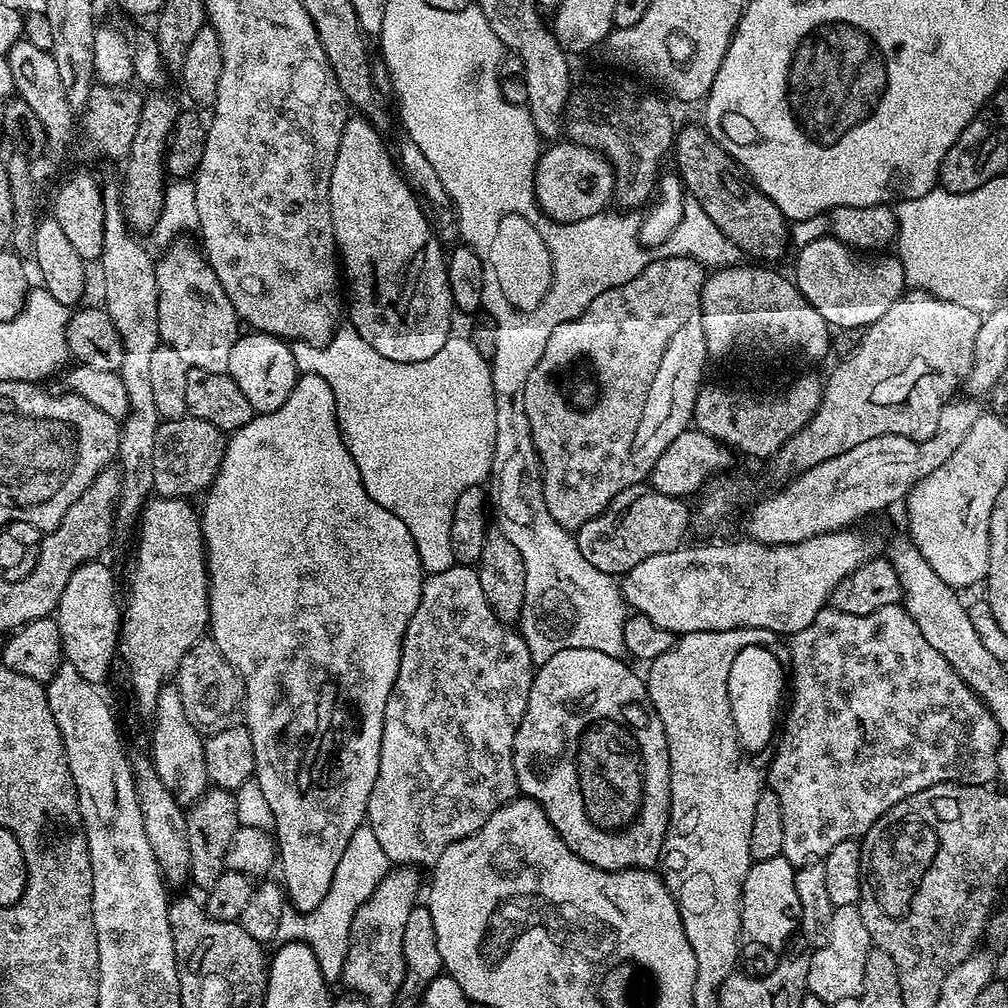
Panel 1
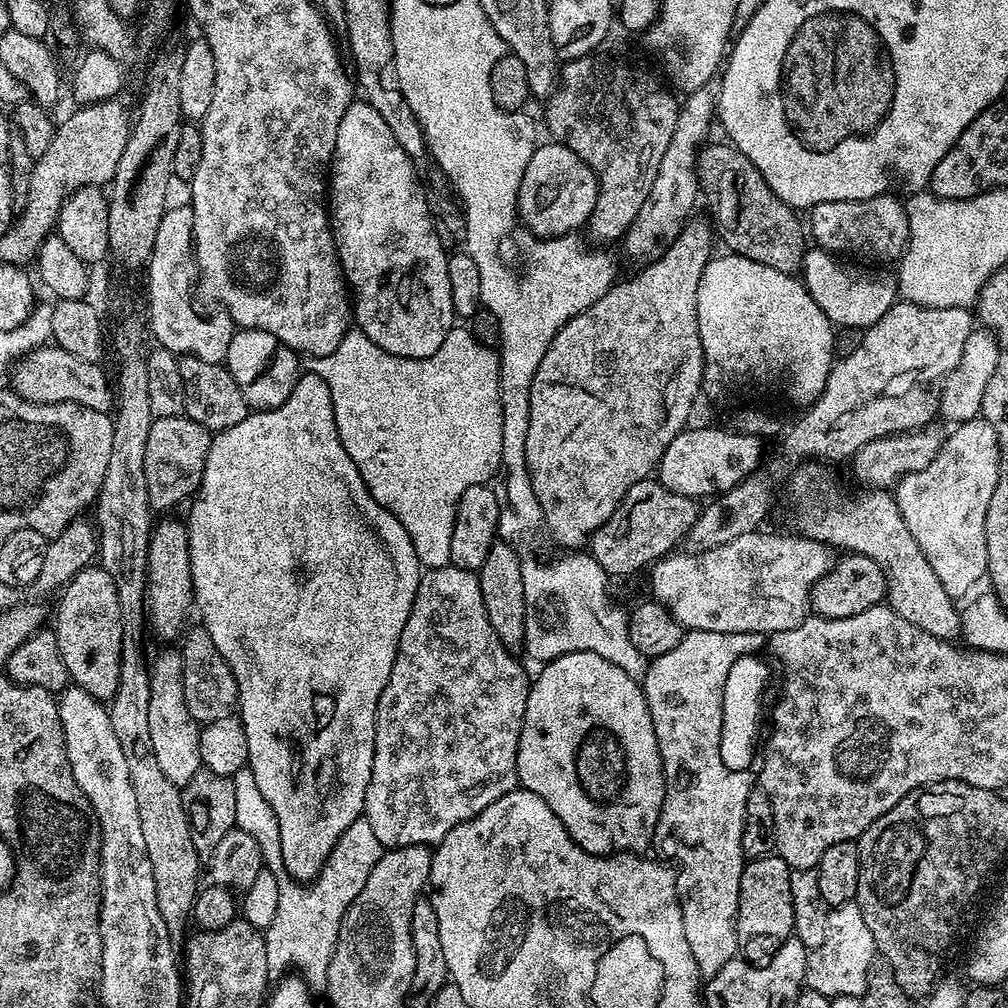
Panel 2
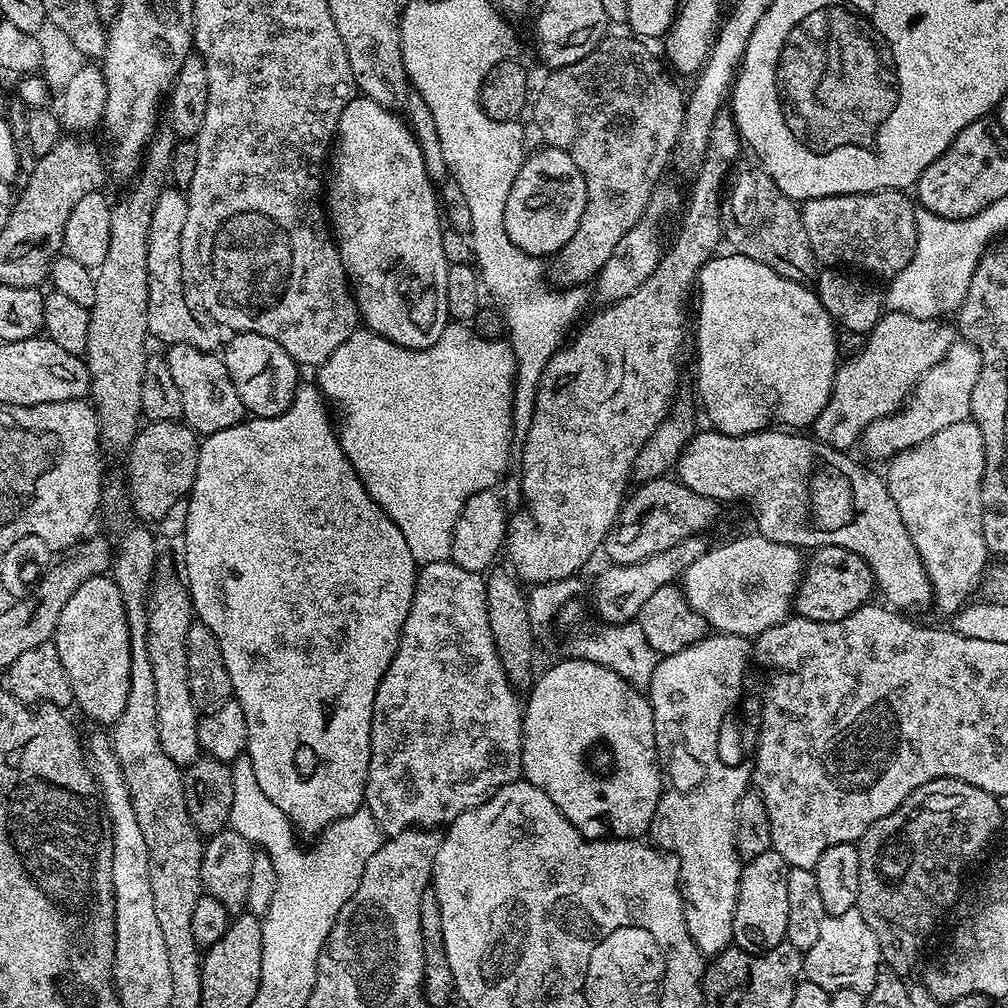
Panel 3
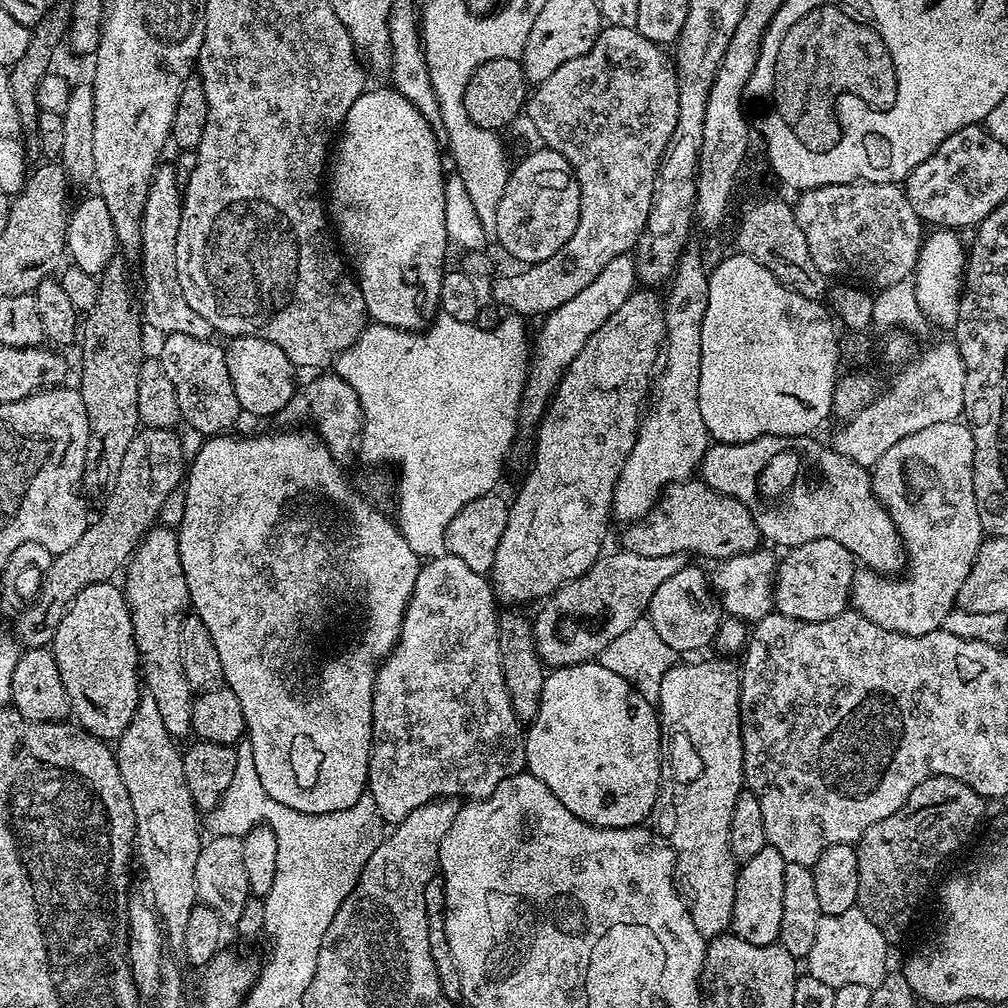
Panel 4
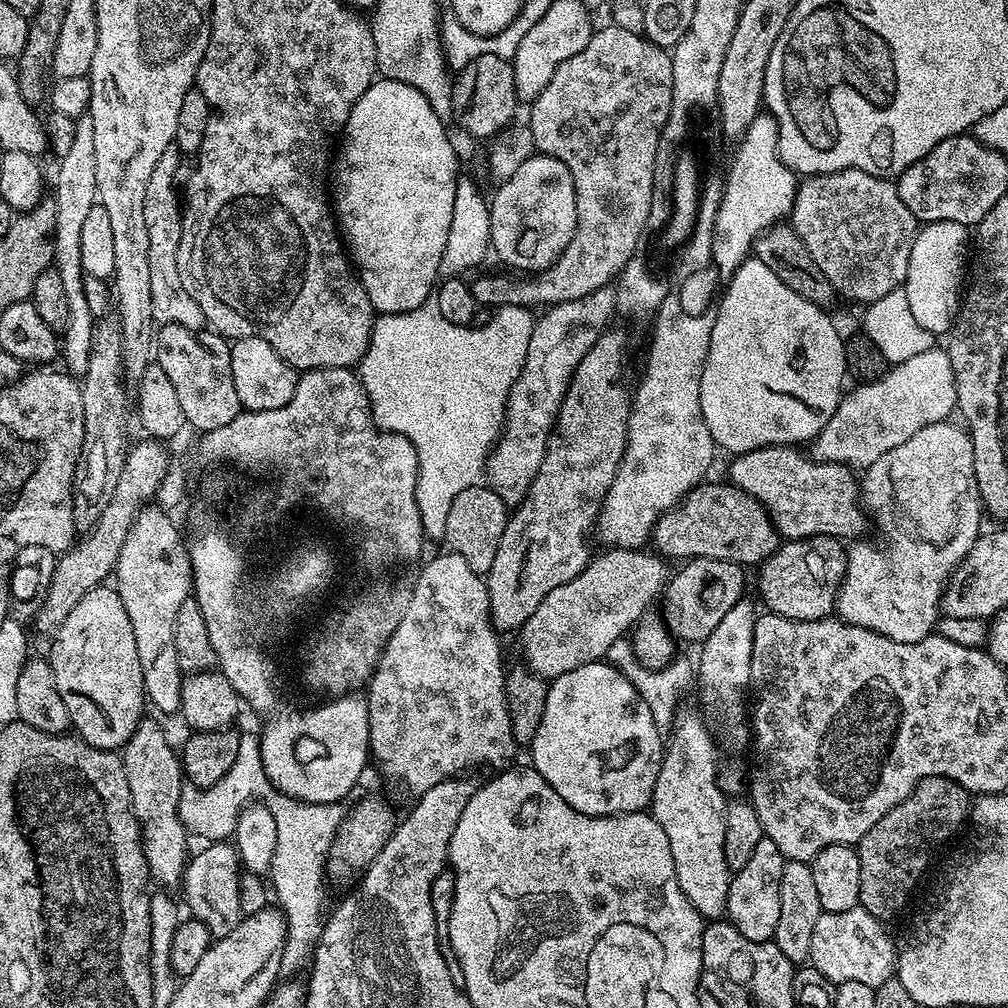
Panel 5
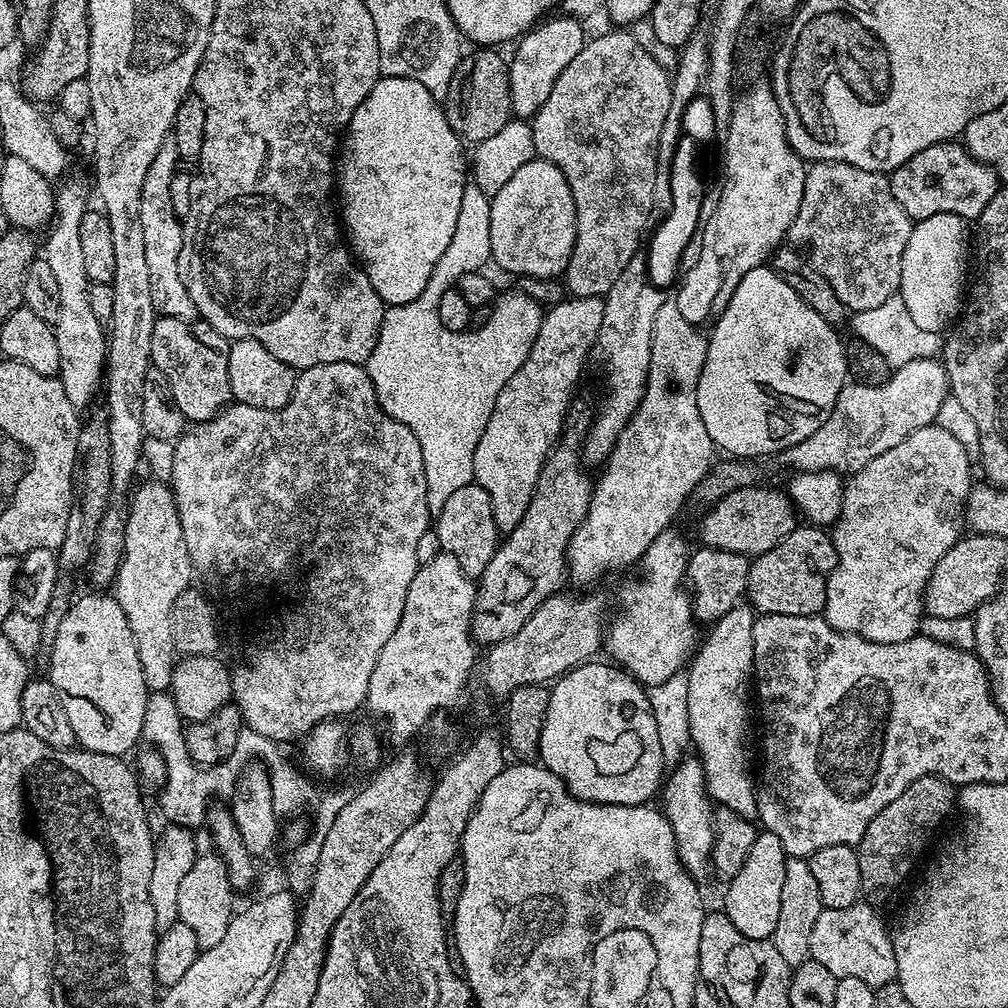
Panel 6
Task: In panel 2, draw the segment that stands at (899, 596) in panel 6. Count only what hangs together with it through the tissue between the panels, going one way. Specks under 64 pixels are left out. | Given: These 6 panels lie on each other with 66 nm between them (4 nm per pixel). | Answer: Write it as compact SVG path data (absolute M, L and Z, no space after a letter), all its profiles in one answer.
M977 418L968 420L964 424L955 425L944 437L944 447L940 453L934 458L934 462L930 462L930 466L926 466L922 470L914 470L907 472L897 484L894 485L894 495L896 497L896 505L902 514L902 518L912 525L912 533L914 534L914 542L918 542L918 546L922 546L922 554L926 554L926 562L930 562L930 566L934 566L934 574L938 574L938 582L942 582L942 586L946 590L946 594L950 594L954 598L967 597L972 587L981 579L985 579L988 571L988 555L986 554L986 510L990 506L990 498L994 494L994 486L998 486L998 474L1000 473L1000 443L996 437L994 426L990 426L987 420Z

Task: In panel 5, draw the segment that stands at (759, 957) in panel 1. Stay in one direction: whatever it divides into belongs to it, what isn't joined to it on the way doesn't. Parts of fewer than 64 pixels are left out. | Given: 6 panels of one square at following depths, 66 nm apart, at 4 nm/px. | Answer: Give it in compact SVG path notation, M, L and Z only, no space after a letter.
M763 840L758 842L753 856L748 859L742 870L734 873L728 891L728 907L726 909L727 919L743 934L750 938L750 942L767 944L773 939L778 930L778 889L782 882L782 866L785 859L782 850L774 846L774 842Z

